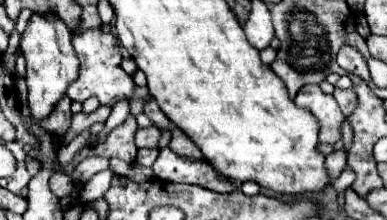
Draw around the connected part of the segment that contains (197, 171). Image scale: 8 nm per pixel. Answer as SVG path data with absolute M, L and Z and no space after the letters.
M168 146L160 148L160 154L156 162L152 164L152 170L158 180L162 182L184 182L184 184L200 184L214 192L232 192L234 184L230 180L222 180L214 168L196 158L178 156Z

